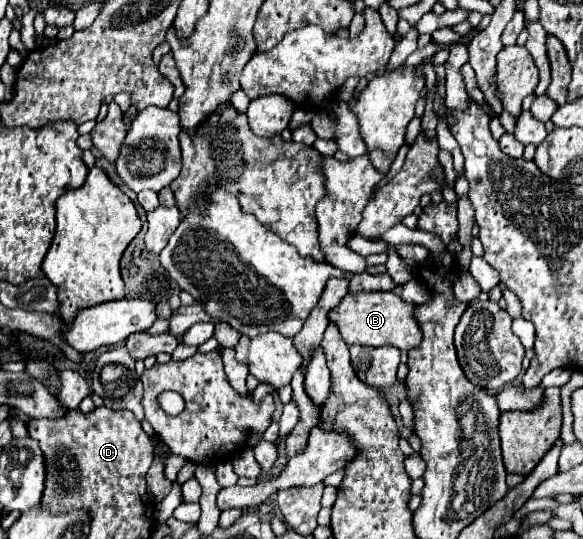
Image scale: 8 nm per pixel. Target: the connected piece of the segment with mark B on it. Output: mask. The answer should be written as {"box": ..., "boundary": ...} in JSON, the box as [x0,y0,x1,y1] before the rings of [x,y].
{"box":[329,292,423,352],"boundary":[[[363,292],[363,294],[347,294],[339,306],[335,306],[329,314],[329,322],[335,324],[347,342],[347,346],[353,344],[365,344],[365,346],[395,346],[403,352],[409,352],[411,348],[417,348],[423,334],[419,330],[419,324],[413,320],[413,304],[405,304],[395,292]]]}

